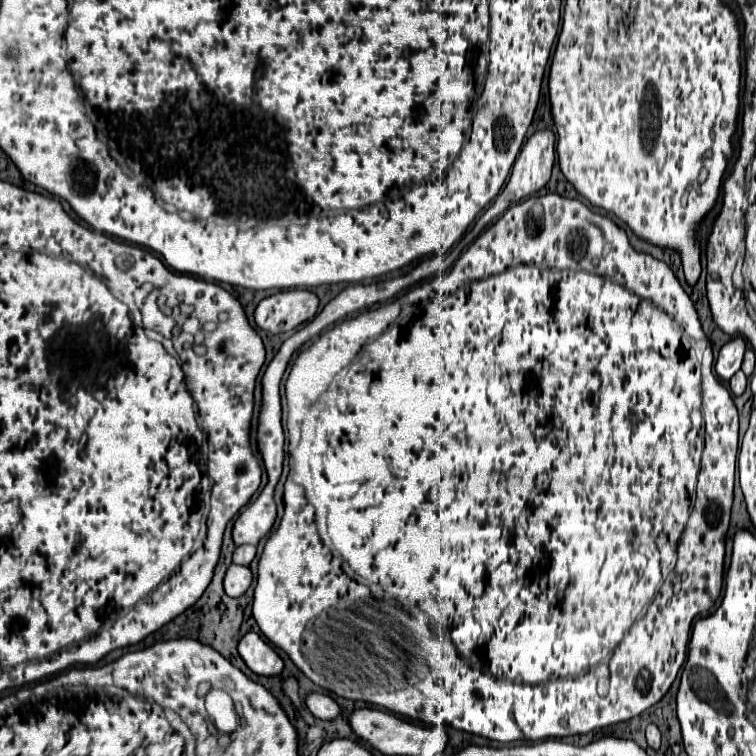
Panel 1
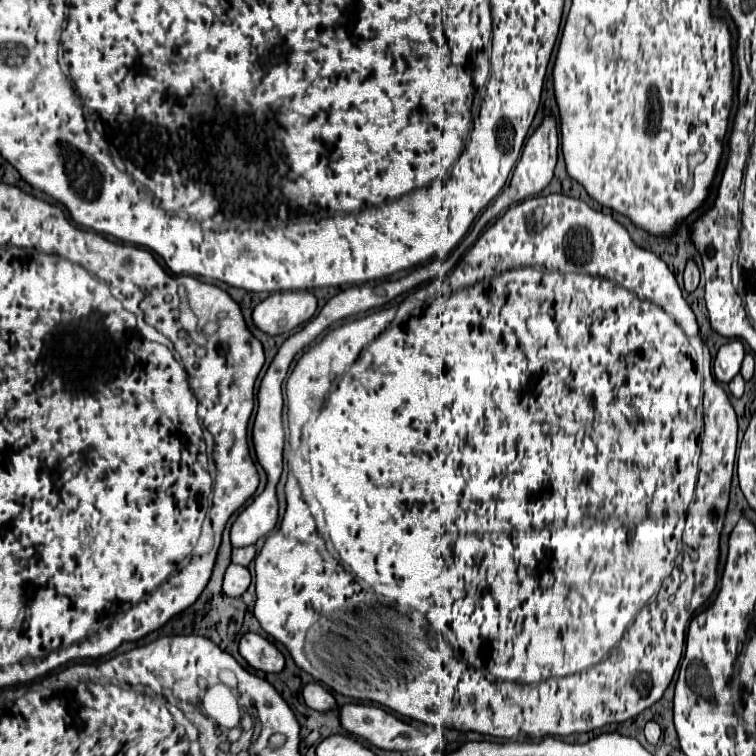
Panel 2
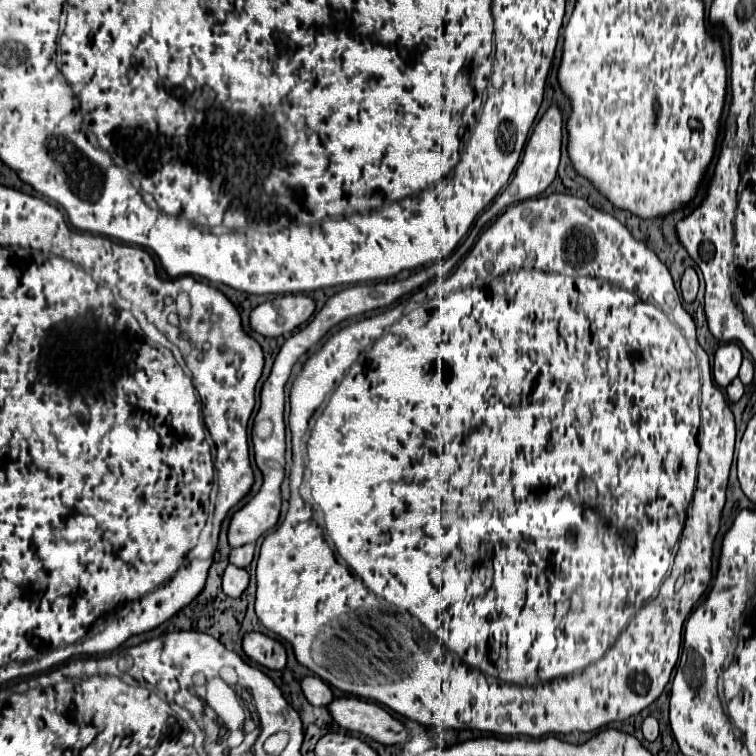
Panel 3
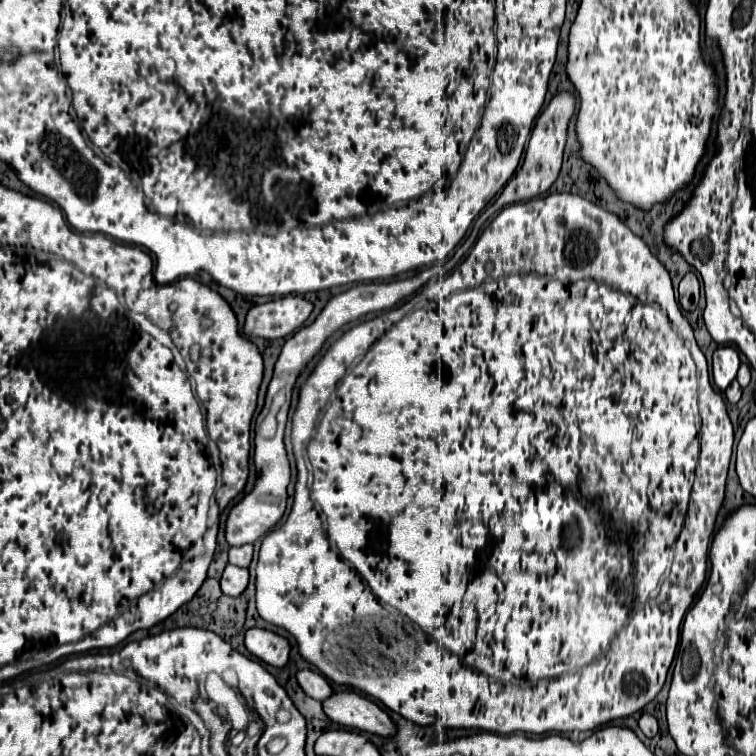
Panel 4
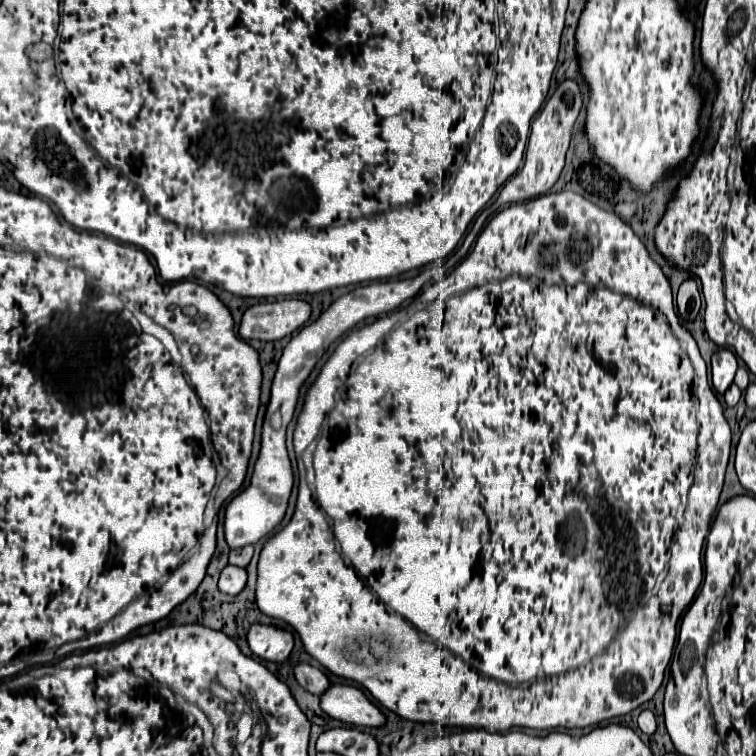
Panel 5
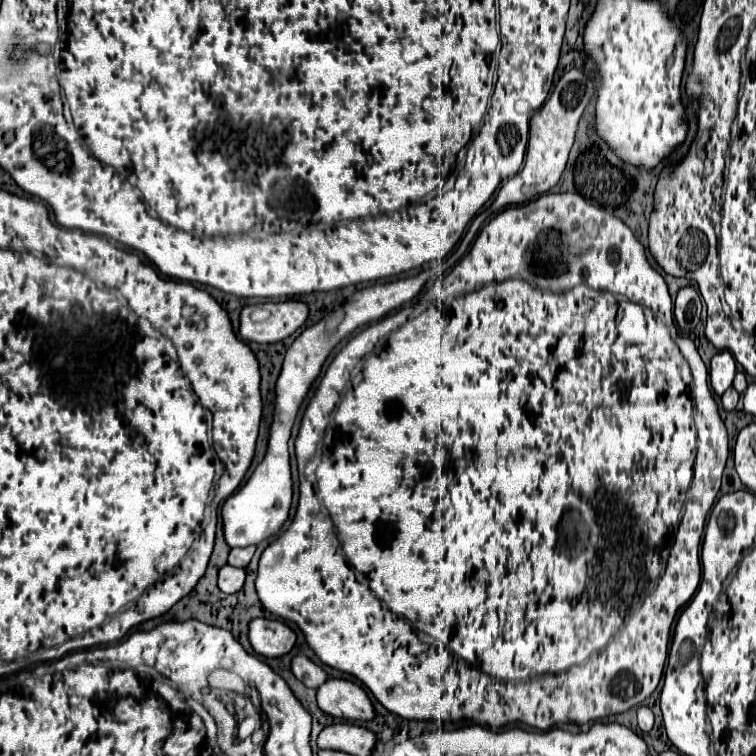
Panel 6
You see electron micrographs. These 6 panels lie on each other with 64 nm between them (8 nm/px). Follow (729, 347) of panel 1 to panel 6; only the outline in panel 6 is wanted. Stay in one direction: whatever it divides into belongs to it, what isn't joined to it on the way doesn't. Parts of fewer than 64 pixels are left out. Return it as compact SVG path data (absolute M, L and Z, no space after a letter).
M728 350L718 352L710 364L710 382L712 382L712 388L718 396L722 396L724 390L728 390L732 386L734 374L736 374L734 356Z

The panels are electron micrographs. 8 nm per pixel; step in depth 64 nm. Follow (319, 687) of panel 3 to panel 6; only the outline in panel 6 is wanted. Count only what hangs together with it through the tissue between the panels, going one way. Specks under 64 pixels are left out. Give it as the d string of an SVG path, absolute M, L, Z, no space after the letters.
M296 656L292 660L292 672L304 686L314 688L314 690L328 680L326 672L320 666L316 666L312 660L308 660L306 656Z

